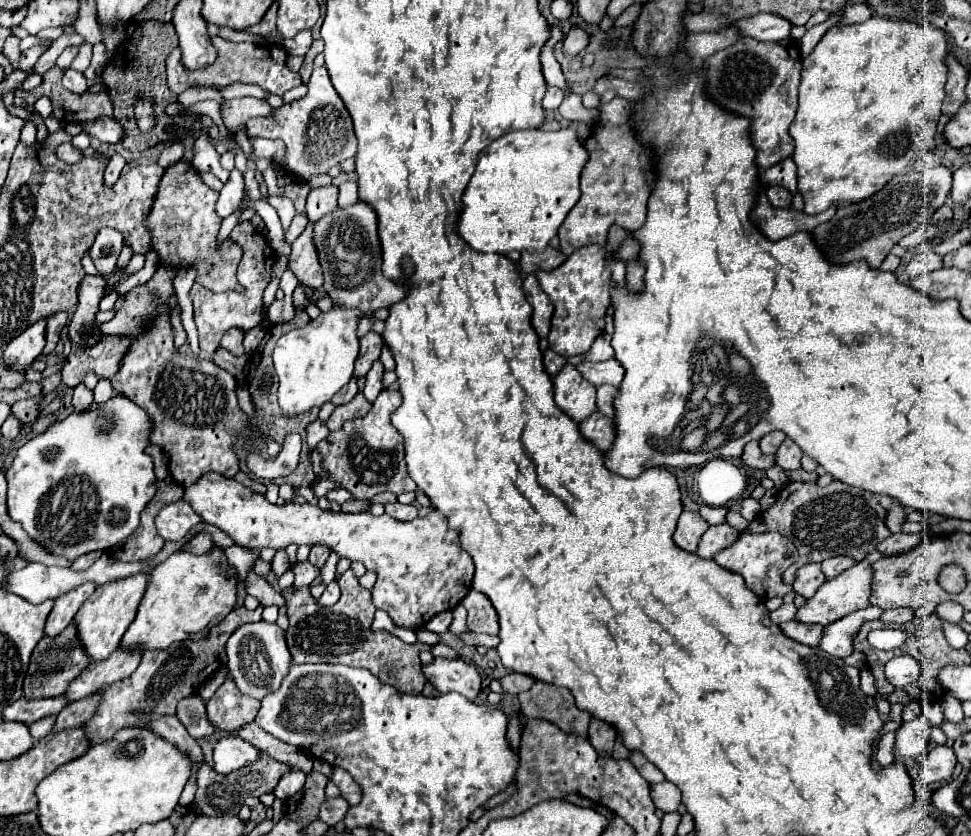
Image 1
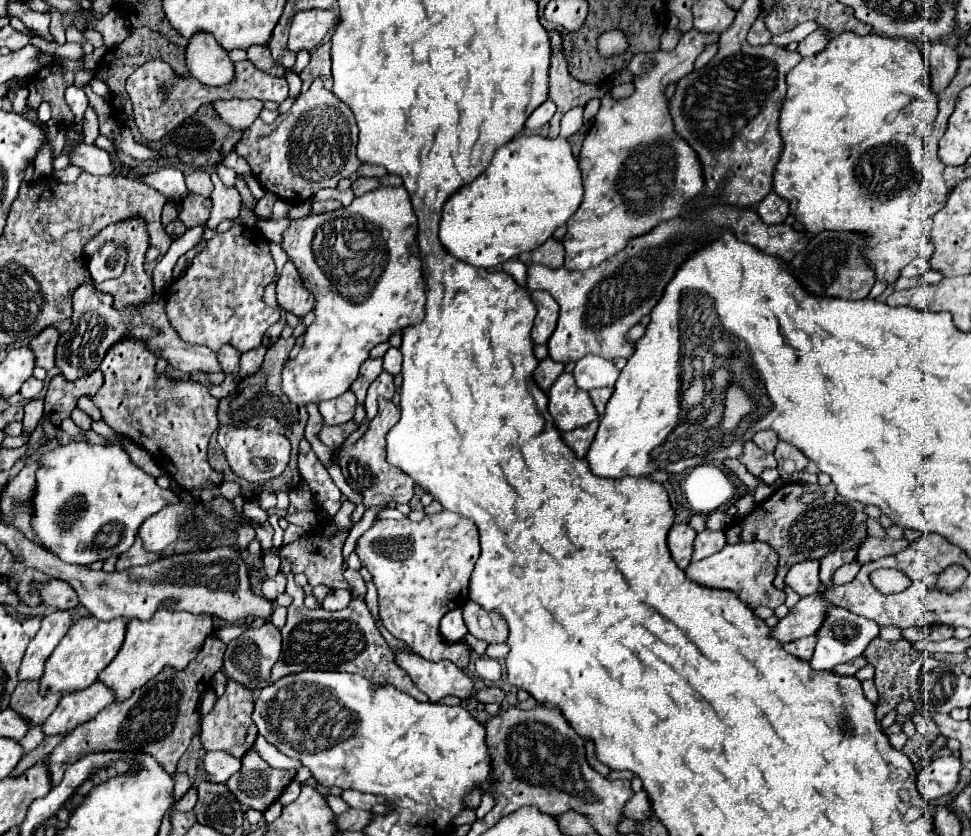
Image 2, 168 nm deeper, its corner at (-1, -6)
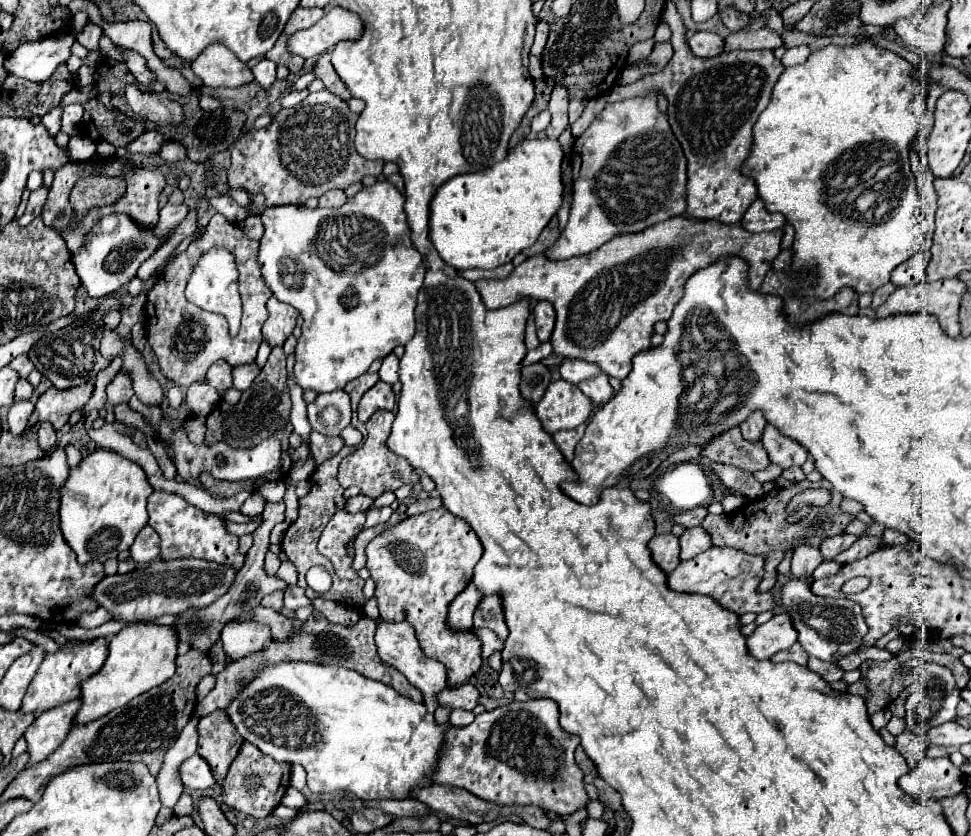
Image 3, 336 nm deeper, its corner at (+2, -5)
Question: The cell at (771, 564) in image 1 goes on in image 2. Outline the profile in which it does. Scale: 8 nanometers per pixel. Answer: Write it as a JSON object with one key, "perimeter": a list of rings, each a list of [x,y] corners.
{"perimeter":[[[739,542],[739,544],[727,544],[723,550],[719,550],[717,554],[709,556],[705,560],[691,562],[685,572],[691,580],[699,582],[701,586],[733,590],[743,602],[749,604],[749,608],[757,608],[757,606],[777,608],[785,602],[785,592],[781,592],[773,586],[777,568],[779,568],[779,556],[769,544]]]}

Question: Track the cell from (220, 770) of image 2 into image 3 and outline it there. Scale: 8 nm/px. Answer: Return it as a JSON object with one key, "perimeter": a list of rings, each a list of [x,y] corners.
{"perimeter":[[[192,755],[180,765],[180,779],[186,789],[194,789],[194,791],[204,791],[216,783],[212,779],[212,771],[208,763],[200,755]]]}

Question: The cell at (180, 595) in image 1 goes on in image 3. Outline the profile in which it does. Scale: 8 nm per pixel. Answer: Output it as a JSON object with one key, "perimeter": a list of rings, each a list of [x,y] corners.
{"perimeter":[[[128,625],[118,635],[112,637],[108,643],[108,659],[104,661],[102,669],[92,675],[90,679],[84,679],[80,683],[80,711],[76,711],[76,723],[84,725],[92,719],[100,719],[106,713],[110,713],[116,707],[124,707],[134,697],[138,697],[144,691],[150,691],[152,687],[158,687],[160,683],[168,681],[176,671],[176,633],[172,627],[162,625]]]}

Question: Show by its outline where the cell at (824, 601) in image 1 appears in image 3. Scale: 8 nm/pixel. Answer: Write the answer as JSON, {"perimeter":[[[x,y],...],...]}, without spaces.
{"perimeter":[[[778,613],[768,623],[758,625],[756,631],[746,639],[748,653],[758,661],[770,659],[778,651],[784,651],[794,643],[796,643],[796,631],[786,613]]]}

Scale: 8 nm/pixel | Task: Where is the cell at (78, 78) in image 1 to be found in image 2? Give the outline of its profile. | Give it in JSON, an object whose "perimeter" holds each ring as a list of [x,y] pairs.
{"perimeter":[[[69,86],[67,90],[65,90],[65,98],[67,98],[67,104],[69,104],[69,108],[73,110],[73,114],[75,114],[75,126],[71,126],[73,130],[81,130],[81,122],[83,122],[83,112],[85,112],[85,108],[87,108],[87,96],[85,96],[85,92],[81,90],[81,88],[77,88],[77,86]]]}

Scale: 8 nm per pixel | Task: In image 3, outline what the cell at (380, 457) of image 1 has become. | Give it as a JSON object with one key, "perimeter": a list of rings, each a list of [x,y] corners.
{"perimeter":[[[376,411],[372,415],[372,419],[368,419],[368,423],[366,423],[366,429],[368,429],[366,441],[354,453],[344,457],[342,463],[340,463],[338,481],[340,481],[340,485],[344,489],[352,487],[352,485],[358,485],[364,495],[370,495],[370,497],[376,499],[376,497],[380,497],[386,491],[396,491],[404,483],[412,483],[412,485],[418,483],[418,473],[410,467],[410,463],[406,459],[400,459],[398,455],[394,455],[386,447],[386,439],[390,435],[392,421],[394,421],[394,413],[392,411]]]}

